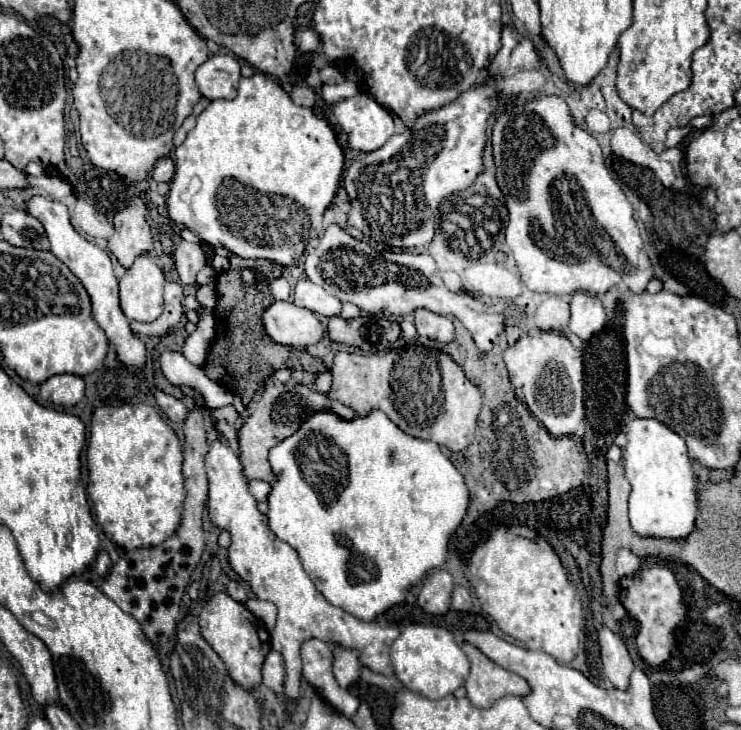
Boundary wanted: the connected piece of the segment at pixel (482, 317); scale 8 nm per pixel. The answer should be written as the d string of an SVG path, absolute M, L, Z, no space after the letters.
M330 224L318 246L306 254L304 270L310 282L322 286L328 294L334 294L342 302L352 302L360 310L374 316L408 316L418 308L426 308L434 314L454 316L472 334L480 352L488 354L504 332L506 316L502 312L492 314L484 310L484 304L466 292L450 292L434 266L430 254L412 252L380 252L354 236L350 236L338 224Z

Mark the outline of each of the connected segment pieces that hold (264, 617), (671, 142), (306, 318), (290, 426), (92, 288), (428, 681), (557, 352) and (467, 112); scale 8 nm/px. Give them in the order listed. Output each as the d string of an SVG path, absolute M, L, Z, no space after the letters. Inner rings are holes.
M250 598L250 600L246 600L246 608L260 622L264 622L266 630L272 630L274 628L274 622L276 622L276 606L272 602L264 602L264 600L258 600L258 598Z
M672 128L668 134L666 134L666 148L674 148L682 142L684 136L688 136L692 130L690 128Z
M272 302L262 314L262 324L274 342L298 350L318 344L324 336L318 316L292 302Z
M269 384L264 389L264 410L256 410L250 418L246 418L242 430L238 432L240 438L240 462L244 464L244 472L250 480L266 480L266 482L274 482L276 474L270 468L268 462L268 450L276 444L280 444L282 440L286 440L288 436L292 436L306 418L310 418L310 414L314 412L332 412L336 416L340 416L342 420L352 420L356 418L356 412L338 402L338 400L330 400L326 394L320 394L312 388L306 388L302 384ZM272 408L274 408L274 420L272 420Z
M32 196L30 200L26 200L26 212L32 214L34 218L38 218L42 222L42 226L46 228L46 234L50 238L52 244L52 254L56 258L60 258L70 270L72 274L84 284L86 292L90 294L90 298L94 300L92 306L92 316L94 320L100 324L100 328L106 332L110 344L116 348L118 360L134 366L134 368L142 368L144 360L146 360L146 348L144 342L140 342L140 338L130 330L128 326L128 318L122 314L120 310L120 300L118 300L118 280L114 276L112 270L112 262L110 256L100 250L96 244L88 242L86 238L82 238L70 224L70 216L68 216L68 208L62 202L56 200L48 200L44 196Z
M410 624L398 640L392 644L390 660L396 672L396 678L410 690L426 698L444 698L460 688L468 674L470 664L462 648L456 644L454 636L440 626L424 626L424 624Z
M538 332L538 334L526 334L522 336L514 346L506 348L504 362L508 368L508 376L514 388L520 388L524 392L524 400L528 410L544 424L544 428L552 436L570 436L576 434L584 424L584 366L582 366L582 354L572 346L572 342L558 334L558 332Z
M492 82L476 84L472 90L456 98L456 102L420 116L416 126L406 134L394 134L382 148L354 160L342 176L342 184L350 196L348 222L364 236L368 236L374 244L386 246L390 250L422 248L430 244L436 232L436 210L440 202L446 196L472 186L474 178L482 172L486 122L500 102L504 100L496 98Z

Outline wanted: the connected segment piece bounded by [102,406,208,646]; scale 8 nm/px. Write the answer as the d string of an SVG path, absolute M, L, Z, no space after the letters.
M196 406L190 410L184 424L184 476L186 476L186 500L182 512L182 526L176 530L172 538L156 548L142 548L134 552L126 552L108 572L102 582L102 592L114 600L122 610L132 614L148 640L154 646L162 646L176 630L176 616L180 610L180 600L190 580L192 570L200 562L204 550L204 534L202 534L202 514L204 502L208 496L208 478L204 468L204 458L208 454L206 430L204 430L204 408Z

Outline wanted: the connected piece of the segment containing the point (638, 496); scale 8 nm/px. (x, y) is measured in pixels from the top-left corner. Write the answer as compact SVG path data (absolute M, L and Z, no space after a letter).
M634 418L628 424L626 432L628 444L622 450L622 464L626 470L626 478L632 486L628 500L628 516L632 530L642 538L668 538L668 540L684 540L694 532L696 512L698 512L698 478L692 472L692 460L686 452L686 442L674 434L668 426L662 426L658 420Z

